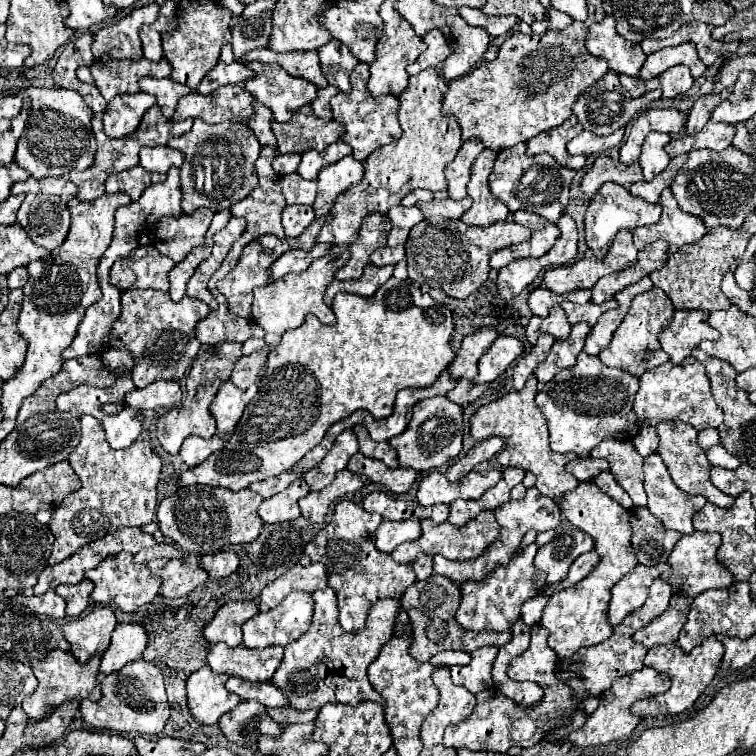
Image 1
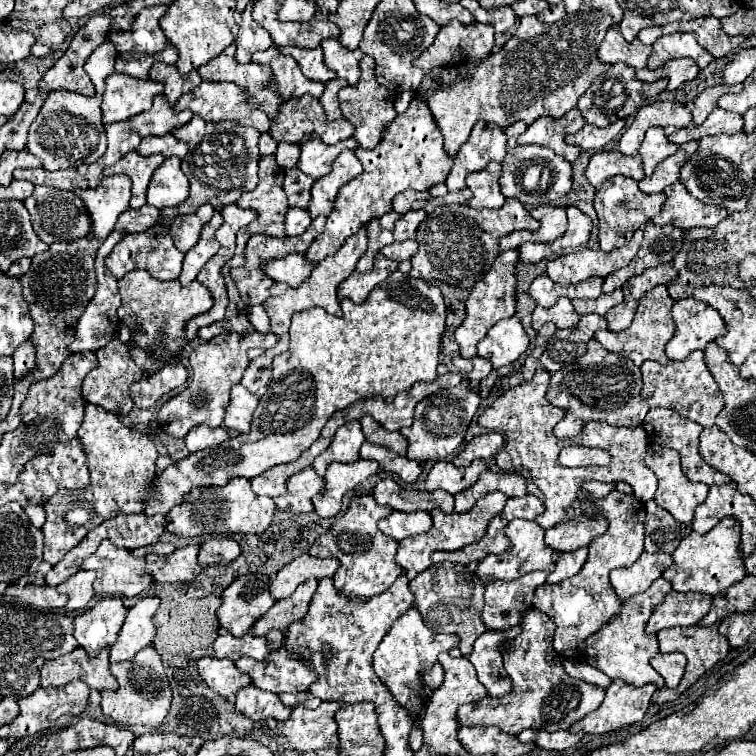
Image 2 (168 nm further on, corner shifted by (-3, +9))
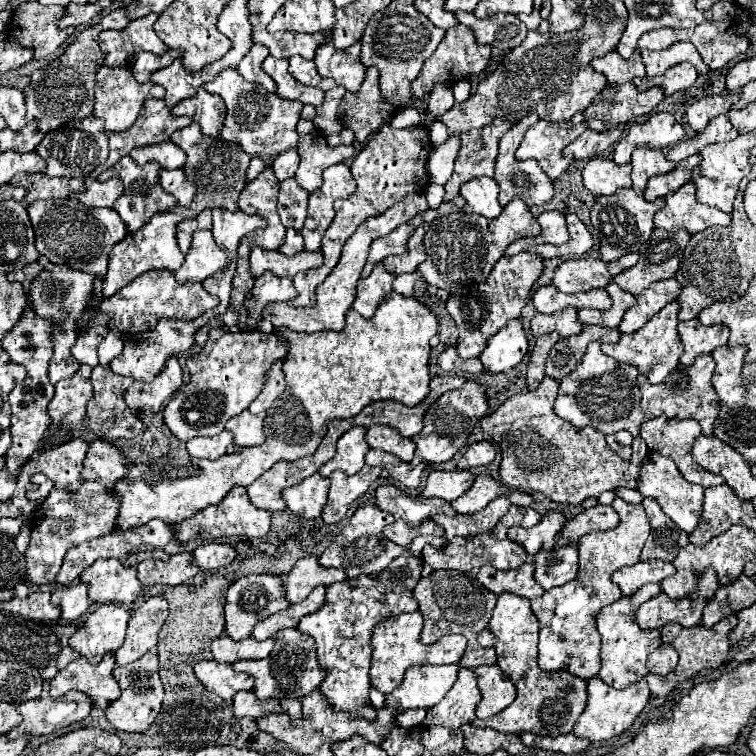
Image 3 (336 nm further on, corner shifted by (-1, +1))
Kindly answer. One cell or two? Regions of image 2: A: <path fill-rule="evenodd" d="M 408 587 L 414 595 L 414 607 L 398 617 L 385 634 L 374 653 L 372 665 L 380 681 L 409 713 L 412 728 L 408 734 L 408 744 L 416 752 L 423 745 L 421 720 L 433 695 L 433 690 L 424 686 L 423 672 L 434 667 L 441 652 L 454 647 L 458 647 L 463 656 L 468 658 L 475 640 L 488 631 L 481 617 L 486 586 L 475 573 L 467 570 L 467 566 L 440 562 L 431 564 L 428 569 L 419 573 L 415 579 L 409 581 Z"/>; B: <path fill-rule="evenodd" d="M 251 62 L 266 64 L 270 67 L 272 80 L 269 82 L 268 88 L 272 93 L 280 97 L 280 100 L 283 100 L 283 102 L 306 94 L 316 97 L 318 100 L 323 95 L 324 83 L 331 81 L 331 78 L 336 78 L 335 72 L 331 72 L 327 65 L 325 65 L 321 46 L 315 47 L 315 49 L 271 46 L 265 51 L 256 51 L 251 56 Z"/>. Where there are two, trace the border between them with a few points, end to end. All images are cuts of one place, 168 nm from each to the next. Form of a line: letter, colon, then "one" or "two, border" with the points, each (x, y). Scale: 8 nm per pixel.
A: two, border (415, 605), (422, 621), (427, 626), (439, 633), (452, 633), (459, 641), (458, 646)
B: two, border (277, 47), (276, 49), (281, 54), (289, 55), (308, 78), (318, 80), (323, 84)

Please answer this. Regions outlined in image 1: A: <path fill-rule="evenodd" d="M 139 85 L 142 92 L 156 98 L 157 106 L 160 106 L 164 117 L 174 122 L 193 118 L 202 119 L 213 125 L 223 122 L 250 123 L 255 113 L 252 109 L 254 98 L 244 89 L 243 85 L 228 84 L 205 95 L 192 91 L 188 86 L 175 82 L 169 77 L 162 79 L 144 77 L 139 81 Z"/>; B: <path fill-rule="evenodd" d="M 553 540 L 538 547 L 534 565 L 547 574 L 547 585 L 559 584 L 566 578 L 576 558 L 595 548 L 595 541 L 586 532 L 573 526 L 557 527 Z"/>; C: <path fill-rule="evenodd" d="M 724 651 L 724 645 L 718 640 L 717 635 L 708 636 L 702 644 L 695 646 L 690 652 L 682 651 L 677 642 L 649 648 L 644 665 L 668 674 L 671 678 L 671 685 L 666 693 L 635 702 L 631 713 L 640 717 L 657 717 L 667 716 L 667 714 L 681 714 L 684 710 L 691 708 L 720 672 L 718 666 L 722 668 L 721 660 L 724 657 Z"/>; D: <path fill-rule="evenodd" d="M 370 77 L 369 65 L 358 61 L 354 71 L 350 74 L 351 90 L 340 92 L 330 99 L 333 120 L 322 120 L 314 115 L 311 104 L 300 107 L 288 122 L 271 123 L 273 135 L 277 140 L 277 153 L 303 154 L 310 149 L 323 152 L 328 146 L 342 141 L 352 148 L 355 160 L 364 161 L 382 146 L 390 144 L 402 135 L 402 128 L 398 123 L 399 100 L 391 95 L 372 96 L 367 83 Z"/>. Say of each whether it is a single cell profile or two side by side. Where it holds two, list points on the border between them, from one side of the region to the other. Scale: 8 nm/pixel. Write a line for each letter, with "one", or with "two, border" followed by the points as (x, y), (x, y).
A: two, border (192, 92), (187, 93), (176, 104), (171, 116), (172, 118)
B: one
C: one
D: two, border (333, 120), (335, 119), (343, 126), (344, 132), (341, 138)

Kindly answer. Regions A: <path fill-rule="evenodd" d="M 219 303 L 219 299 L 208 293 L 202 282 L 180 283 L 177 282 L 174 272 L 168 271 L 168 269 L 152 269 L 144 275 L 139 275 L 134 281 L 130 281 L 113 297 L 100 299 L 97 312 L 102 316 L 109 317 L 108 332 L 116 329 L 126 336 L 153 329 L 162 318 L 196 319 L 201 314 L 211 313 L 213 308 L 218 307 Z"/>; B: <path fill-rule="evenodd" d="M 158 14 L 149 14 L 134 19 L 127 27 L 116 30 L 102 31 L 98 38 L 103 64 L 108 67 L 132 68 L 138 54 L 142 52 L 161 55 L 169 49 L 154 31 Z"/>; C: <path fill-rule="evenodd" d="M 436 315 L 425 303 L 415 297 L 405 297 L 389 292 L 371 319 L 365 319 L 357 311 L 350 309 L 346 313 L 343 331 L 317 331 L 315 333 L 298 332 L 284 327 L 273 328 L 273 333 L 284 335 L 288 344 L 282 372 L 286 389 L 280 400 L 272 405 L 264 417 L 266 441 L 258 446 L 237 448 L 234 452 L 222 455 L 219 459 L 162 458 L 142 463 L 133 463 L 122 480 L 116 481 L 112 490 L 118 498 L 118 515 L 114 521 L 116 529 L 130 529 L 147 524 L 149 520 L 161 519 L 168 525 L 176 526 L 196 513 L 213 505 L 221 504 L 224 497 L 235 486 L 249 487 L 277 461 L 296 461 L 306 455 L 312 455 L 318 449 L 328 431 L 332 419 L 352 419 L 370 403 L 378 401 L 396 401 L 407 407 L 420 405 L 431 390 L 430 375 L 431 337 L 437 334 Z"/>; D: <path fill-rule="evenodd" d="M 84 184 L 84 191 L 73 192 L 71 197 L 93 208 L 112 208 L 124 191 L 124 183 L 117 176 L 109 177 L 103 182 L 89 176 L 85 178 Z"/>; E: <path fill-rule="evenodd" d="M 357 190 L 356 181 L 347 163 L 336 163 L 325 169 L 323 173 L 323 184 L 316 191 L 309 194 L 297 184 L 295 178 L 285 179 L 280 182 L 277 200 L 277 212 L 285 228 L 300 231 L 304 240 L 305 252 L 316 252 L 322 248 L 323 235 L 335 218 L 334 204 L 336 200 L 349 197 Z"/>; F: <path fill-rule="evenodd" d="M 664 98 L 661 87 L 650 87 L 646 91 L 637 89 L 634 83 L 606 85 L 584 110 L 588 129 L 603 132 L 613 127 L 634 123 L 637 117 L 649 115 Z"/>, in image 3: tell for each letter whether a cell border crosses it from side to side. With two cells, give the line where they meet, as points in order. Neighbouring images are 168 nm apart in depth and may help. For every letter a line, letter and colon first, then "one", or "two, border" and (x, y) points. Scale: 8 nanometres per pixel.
A: one
B: one
C: one
D: one
E: two, border (310, 194), (307, 198), (306, 216), (300, 232)
F: one

